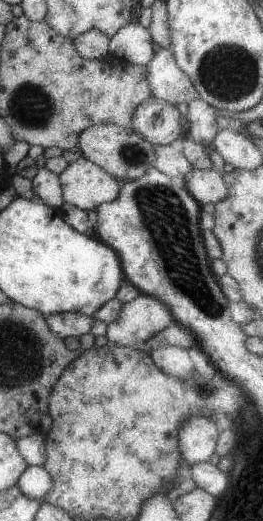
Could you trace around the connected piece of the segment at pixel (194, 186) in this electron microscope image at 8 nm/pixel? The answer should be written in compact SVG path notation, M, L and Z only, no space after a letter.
M193 168L184 180L188 194L199 207L206 203L215 205L222 198L227 197L227 187L223 182L222 172L214 168Z

